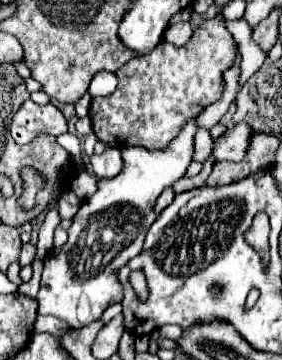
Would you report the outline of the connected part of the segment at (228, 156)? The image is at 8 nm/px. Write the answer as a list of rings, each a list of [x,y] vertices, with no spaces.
[[[239,122],[235,126],[231,126],[223,136],[219,136],[213,142],[213,152],[211,156],[215,158],[215,162],[241,162],[247,150],[247,138],[251,138],[253,128],[249,128],[245,122]]]

